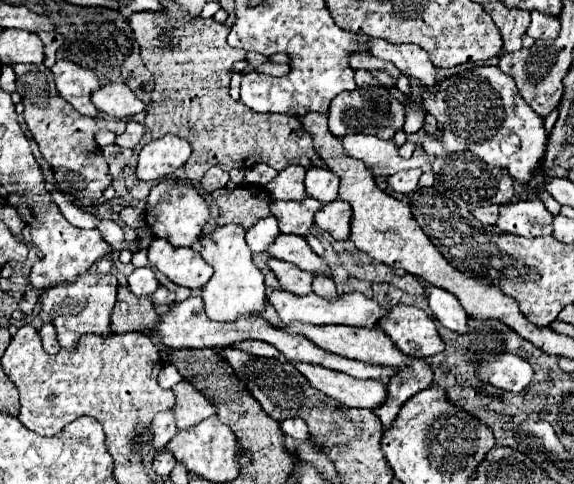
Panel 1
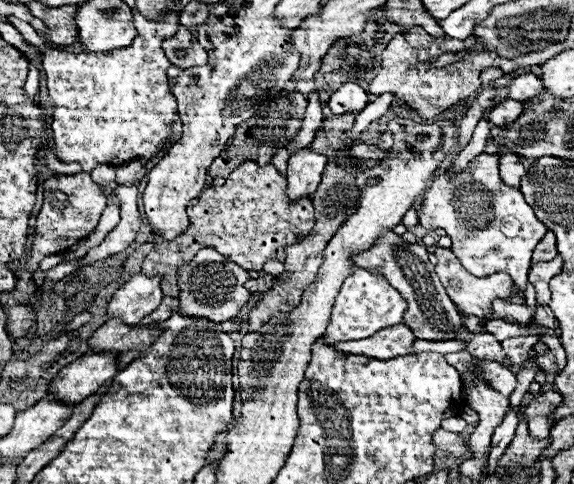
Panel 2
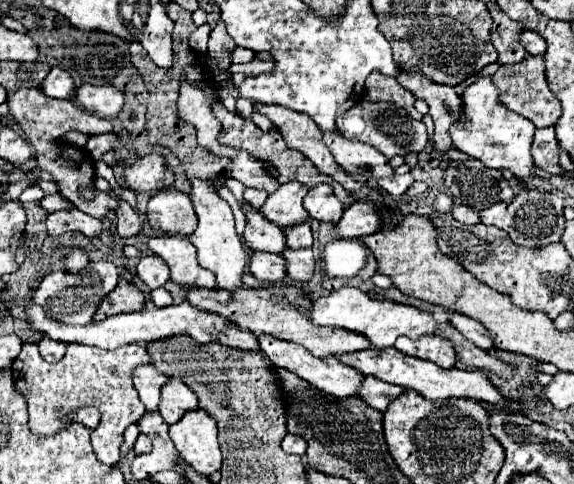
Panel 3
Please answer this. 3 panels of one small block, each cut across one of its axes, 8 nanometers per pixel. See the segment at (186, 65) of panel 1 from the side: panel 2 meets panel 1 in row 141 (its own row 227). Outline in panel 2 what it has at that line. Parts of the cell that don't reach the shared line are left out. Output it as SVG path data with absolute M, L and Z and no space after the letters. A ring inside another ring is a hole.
M244 160L244 164L236 166L234 172L226 178L224 186L206 188L200 194L200 198L196 198L194 204L188 206L188 218L190 218L188 228L182 234L178 234L174 240L164 240L156 232L152 232L154 240L156 240L154 250L144 258L144 264L142 264L142 274L162 276L164 294L174 296L174 298L178 298L178 288L176 288L178 268L188 264L188 260L192 260L192 256L196 256L196 252L200 248L208 248L208 246L216 248L222 256L228 256L230 260L234 260L242 268L256 270L256 272L262 270L266 260L284 262L284 246L286 244L298 244L312 230L314 206L312 206L312 200L306 196L298 198L298 200L290 200L286 194L286 178L272 164L258 166L254 160Z

